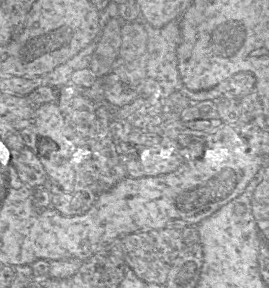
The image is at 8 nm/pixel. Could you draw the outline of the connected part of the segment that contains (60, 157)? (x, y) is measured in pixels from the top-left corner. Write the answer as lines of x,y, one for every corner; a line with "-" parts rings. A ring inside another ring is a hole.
49,102
35,108
33,123
19,133
25,147
30,149
42,163
47,176
56,182
65,192
72,192
75,185
75,173
72,168
72,155
77,145
75,134
66,122
58,103

